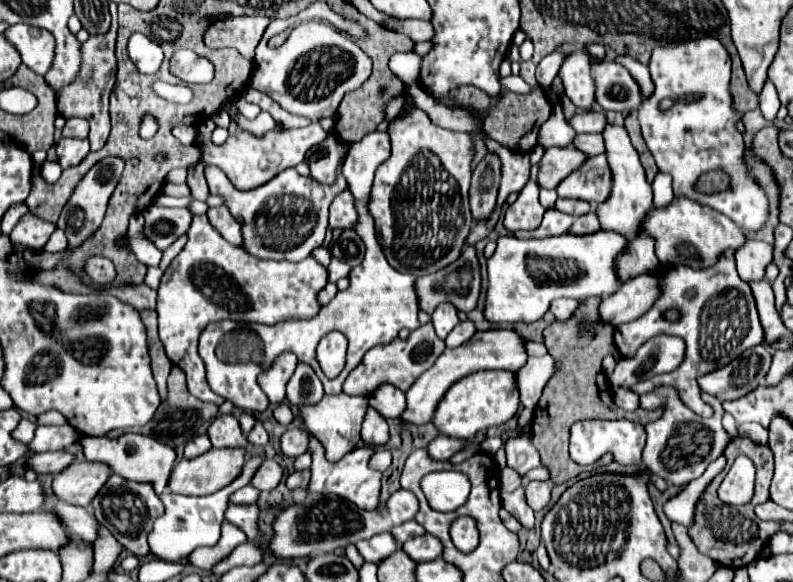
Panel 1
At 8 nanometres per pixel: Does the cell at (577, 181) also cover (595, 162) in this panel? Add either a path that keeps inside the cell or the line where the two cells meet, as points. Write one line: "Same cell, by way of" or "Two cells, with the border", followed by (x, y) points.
Same cell, by way of (584, 171)

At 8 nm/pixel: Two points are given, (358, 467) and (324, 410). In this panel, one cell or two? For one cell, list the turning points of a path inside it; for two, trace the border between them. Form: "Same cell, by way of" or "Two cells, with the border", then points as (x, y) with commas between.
Two cells, with the border (311, 435), (314, 435), (318, 442), (322, 443), (326, 460), (331, 463), (338, 463), (348, 452), (355, 450), (362, 444)

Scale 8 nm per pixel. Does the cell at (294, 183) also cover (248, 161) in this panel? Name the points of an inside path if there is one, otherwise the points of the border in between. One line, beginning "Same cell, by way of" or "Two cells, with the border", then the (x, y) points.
Two cells, with the border (246, 191), (266, 184), (266, 182), (275, 178), (284, 170), (295, 168)

